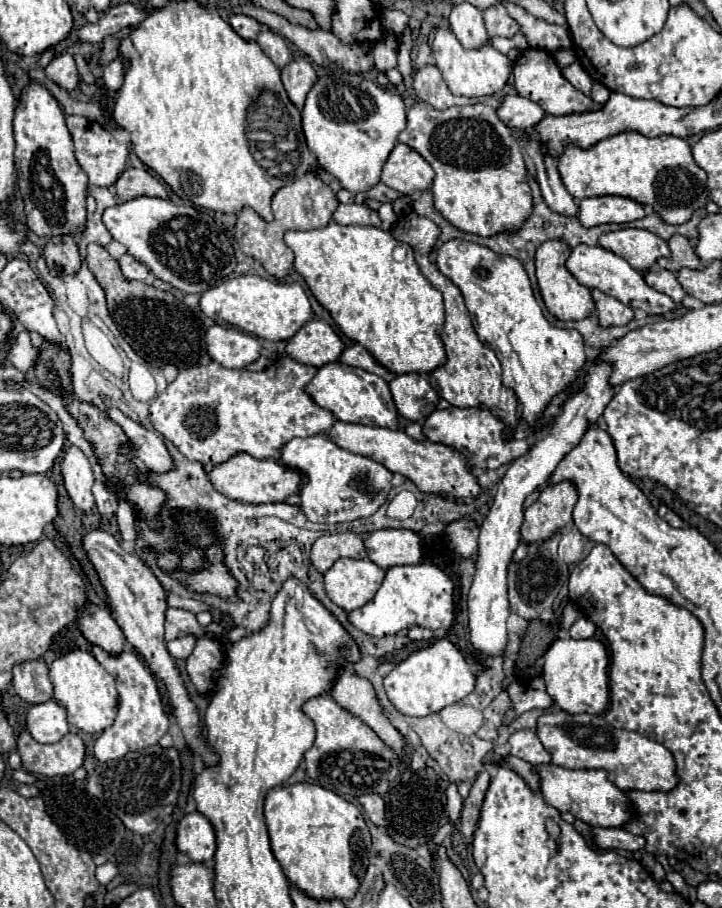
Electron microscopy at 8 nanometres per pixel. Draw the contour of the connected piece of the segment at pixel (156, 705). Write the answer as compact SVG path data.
M93 646L93 656L111 676L115 676L117 692L119 692L119 714L113 726L103 730L103 734L97 738L95 748L93 748L95 758L101 762L107 762L107 760L125 756L127 752L135 752L135 750L157 744L169 728L169 718L163 710L161 694L157 690L153 674L145 670L145 664L133 652L123 652L121 656L109 656L101 648Z

